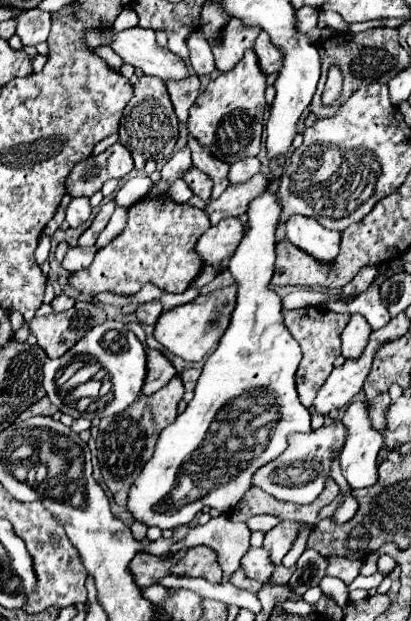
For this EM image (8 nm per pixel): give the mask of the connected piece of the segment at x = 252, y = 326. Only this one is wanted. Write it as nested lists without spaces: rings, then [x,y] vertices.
[[[266,189],[262,195],[250,201],[246,215],[248,223],[242,243],[228,263],[228,269],[238,285],[238,299],[232,321],[216,351],[202,367],[202,375],[194,389],[194,399],[188,403],[186,411],[160,433],[152,459],[144,465],[142,473],[130,487],[128,511],[134,515],[134,519],[146,523],[148,527],[156,525],[160,529],[174,529],[178,525],[186,525],[196,517],[198,511],[202,511],[204,505],[214,507],[220,513],[230,513],[230,509],[234,509],[252,487],[250,479],[254,471],[286,451],[288,435],[314,431],[312,417],[308,409],[302,407],[294,383],[298,363],[302,361],[302,351],[298,341],[284,325],[282,299],[276,291],[270,289],[276,259],[276,225],[280,219],[278,195]]]

